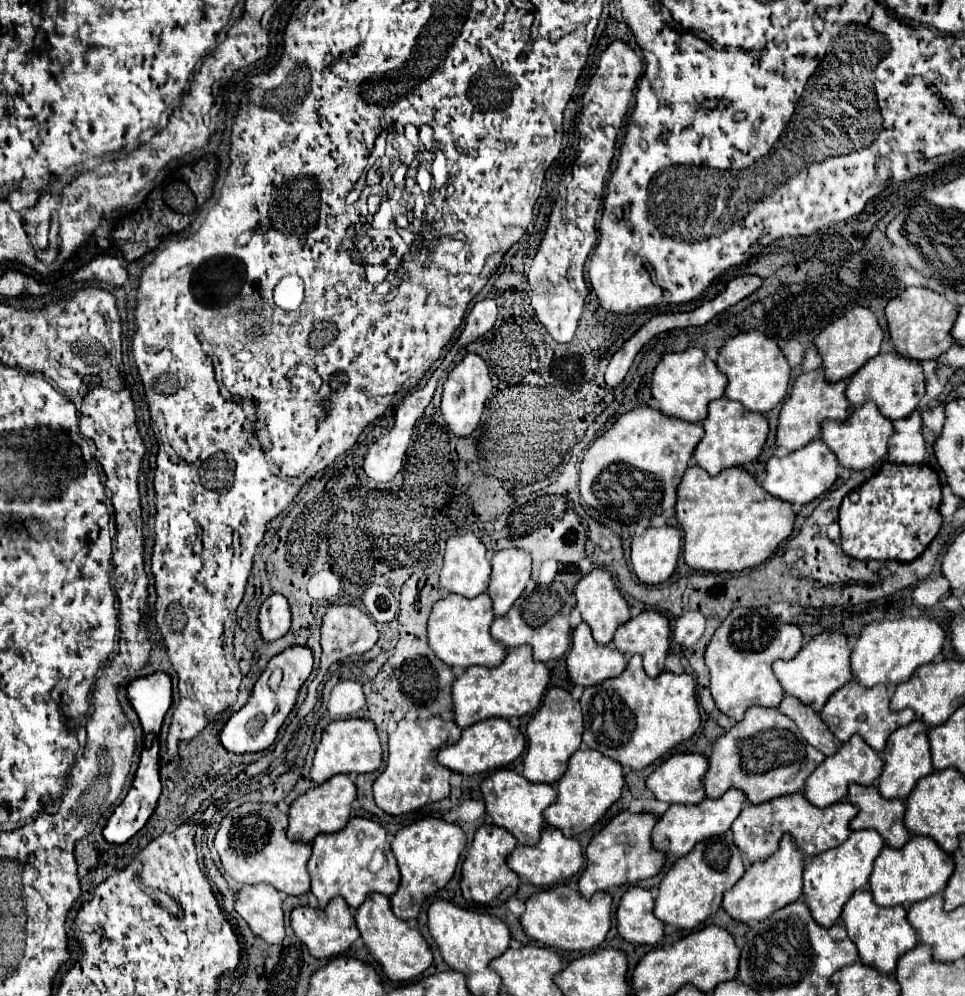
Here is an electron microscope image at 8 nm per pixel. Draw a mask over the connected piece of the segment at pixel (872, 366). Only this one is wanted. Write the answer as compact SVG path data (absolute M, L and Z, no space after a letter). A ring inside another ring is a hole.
M884 354L884 356L870 358L852 378L848 378L846 398L850 406L862 406L866 402L874 402L882 416L886 416L888 420L900 420L916 410L920 398L926 392L924 380L926 378L918 362L906 360L898 354Z

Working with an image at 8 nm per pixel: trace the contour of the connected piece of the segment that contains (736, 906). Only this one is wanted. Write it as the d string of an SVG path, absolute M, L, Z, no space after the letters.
M784 836L778 854L774 854L770 862L758 862L758 866L750 866L744 872L744 876L736 882L736 886L724 894L722 908L730 914L730 918L738 922L760 922L768 918L772 912L796 902L802 896L802 868L804 856L798 854L798 850L794 850L790 836Z

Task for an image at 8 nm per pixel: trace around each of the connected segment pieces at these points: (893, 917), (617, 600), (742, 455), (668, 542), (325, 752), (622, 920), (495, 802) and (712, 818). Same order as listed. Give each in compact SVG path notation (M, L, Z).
M858 890L852 894L852 898L846 902L842 910L842 922L848 930L850 940L858 946L860 960L882 974L894 974L898 958L910 952L918 944L914 928L908 926L906 908L904 906L894 906L894 908L876 906L868 890Z
M592 570L586 574L574 588L574 598L576 598L576 608L582 614L582 620L592 628L592 636L598 644L610 644L614 638L614 632L618 626L630 620L630 608L618 588L612 582L610 572L606 570Z
M726 396L708 404L708 416L702 420L702 428L704 428L704 436L694 448L694 460L710 476L716 476L724 468L752 462L760 454L768 436L768 422L762 414L750 412L740 402L728 400Z
M674 526L650 528L632 538L632 570L644 584L662 584L676 568L680 554L680 530Z
M362 718L336 720L336 722L330 722L322 732L322 740L316 748L314 762L310 768L310 780L316 784L322 784L336 774L374 772L380 768L380 764L382 764L382 748L380 748L380 740L376 736L374 724Z
M638 886L628 888L616 910L620 938L630 944L658 944L664 934L664 924L654 918L652 910L654 898L650 890Z
M502 768L502 770L496 770L494 774L490 774L482 782L480 792L482 792L482 800L486 804L486 814L492 818L494 826L506 828L524 846L538 844L540 830L544 826L542 812L556 798L556 792L550 784L534 784L534 782L528 782L524 776Z
M732 788L718 800L704 798L700 804L694 804L694 806L670 806L664 812L664 816L656 820L656 826L652 830L652 846L674 858L686 856L694 848L694 844L728 832L730 824L736 820L736 816L744 806L746 806L746 796L736 788Z

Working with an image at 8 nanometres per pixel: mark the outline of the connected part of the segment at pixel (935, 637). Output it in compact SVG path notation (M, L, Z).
M930 616L872 622L856 638L856 644L850 656L852 678L866 688L872 688L876 684L894 686L894 684L906 682L920 666L932 662L940 654L942 644L944 644L944 630Z

